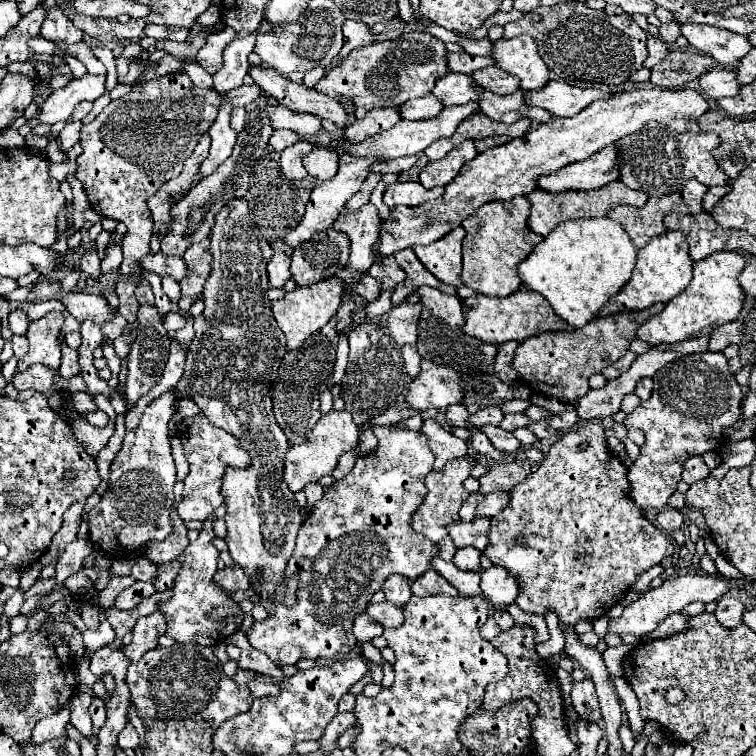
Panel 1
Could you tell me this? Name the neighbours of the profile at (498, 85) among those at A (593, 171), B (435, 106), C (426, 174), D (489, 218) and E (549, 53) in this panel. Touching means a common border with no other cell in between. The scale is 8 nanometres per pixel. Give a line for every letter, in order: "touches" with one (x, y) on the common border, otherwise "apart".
A: apart
B: apart
C: apart
D: apart
E: apart

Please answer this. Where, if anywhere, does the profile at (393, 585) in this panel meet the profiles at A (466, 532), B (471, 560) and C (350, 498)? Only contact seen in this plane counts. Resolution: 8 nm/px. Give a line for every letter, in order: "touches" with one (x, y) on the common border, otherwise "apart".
A: apart
B: apart
C: touches (397, 574)

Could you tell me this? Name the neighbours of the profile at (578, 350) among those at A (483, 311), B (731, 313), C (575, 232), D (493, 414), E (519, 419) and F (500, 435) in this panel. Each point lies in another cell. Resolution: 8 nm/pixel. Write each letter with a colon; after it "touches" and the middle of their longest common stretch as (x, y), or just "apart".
A: touches (544, 332)
B: touches (650, 317)
C: touches (586, 324)
D: apart
E: apart
F: apart

